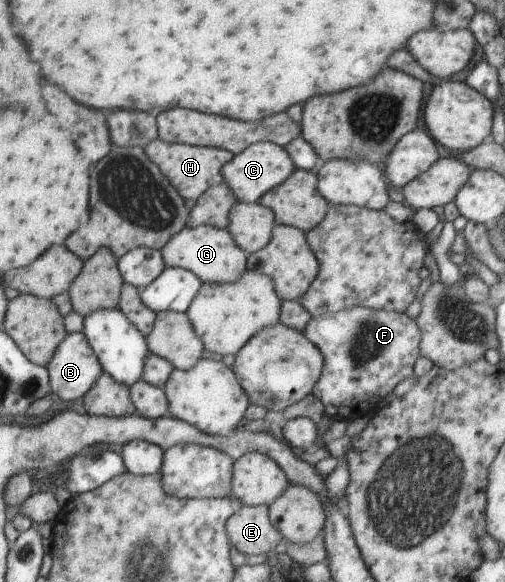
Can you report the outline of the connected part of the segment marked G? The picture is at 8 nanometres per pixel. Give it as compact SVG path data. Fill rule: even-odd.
M211 225L187 227L174 234L159 250L165 267L181 267L191 271L203 283L230 283L243 276L245 270L245 252L234 239L230 231Z

